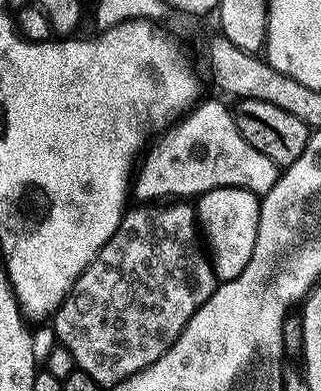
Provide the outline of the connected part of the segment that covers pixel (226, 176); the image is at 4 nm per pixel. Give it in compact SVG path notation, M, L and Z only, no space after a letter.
M206 101L161 134L145 154L134 181L139 202L190 201L218 189L248 190L263 197L279 183L281 168L246 142L231 108L220 101Z

